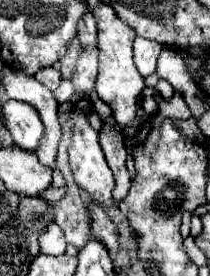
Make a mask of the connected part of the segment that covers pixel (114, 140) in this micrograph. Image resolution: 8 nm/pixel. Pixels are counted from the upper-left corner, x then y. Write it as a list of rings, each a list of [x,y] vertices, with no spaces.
[[[103,124],[101,132],[99,132],[99,142],[101,142],[107,164],[113,170],[113,176],[117,182],[115,190],[113,190],[113,198],[115,198],[115,202],[119,202],[127,196],[127,190],[131,188],[131,178],[129,178],[127,166],[125,166],[127,148],[123,142],[123,134],[119,130],[115,130],[111,124]]]

